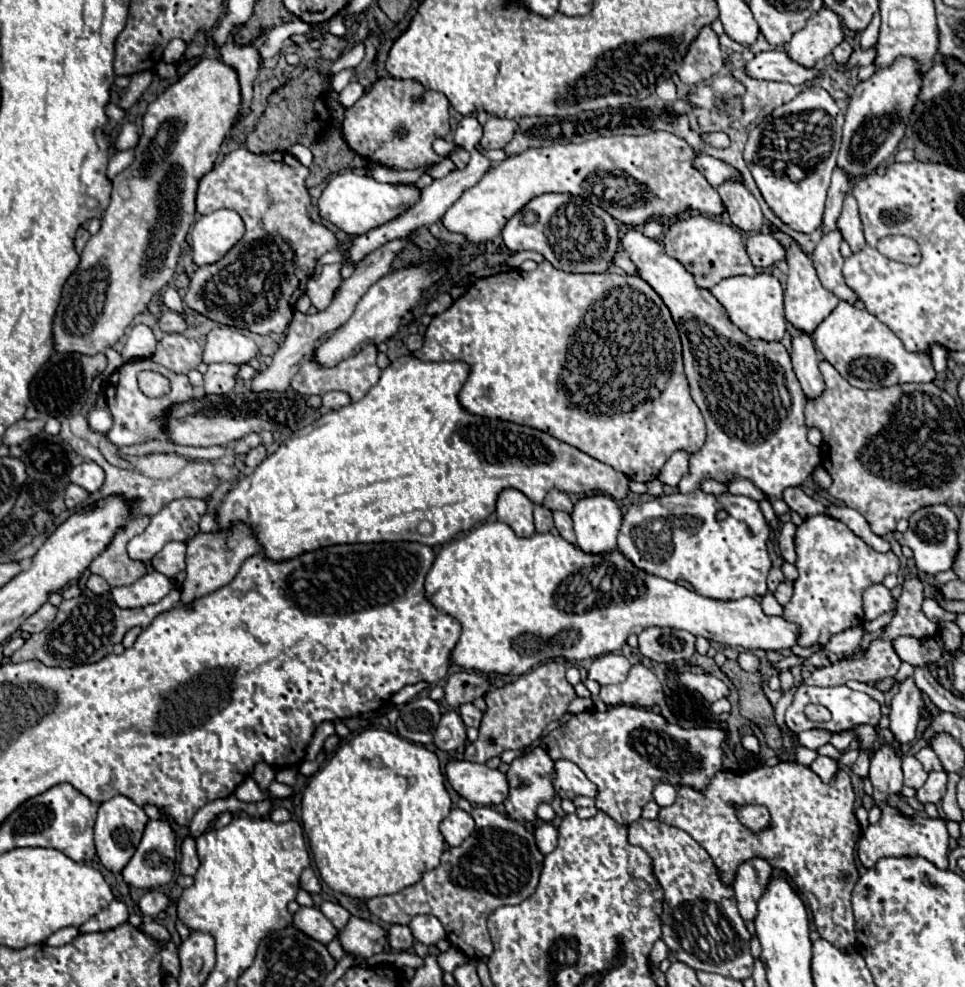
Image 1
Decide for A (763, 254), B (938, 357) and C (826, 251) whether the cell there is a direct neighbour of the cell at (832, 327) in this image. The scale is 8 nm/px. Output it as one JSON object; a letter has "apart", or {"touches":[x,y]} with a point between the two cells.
{"A":"apart","B":{"touches":[932,365]},"C":{"touches":[847,302]}}

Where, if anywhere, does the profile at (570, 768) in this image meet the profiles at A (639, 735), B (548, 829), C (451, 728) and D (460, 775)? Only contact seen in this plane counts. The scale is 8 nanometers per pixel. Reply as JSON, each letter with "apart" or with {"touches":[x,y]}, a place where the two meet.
{"A":{"touches":[581,770]},"B":"apart","C":"apart","D":"apart"}

